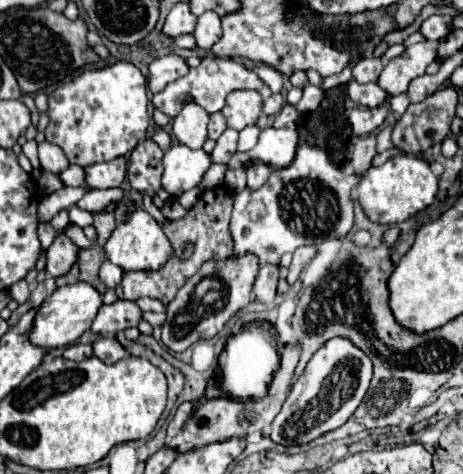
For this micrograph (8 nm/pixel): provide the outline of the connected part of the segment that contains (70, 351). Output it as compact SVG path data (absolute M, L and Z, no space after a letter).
M72 344L72 346L68 346L68 348L64 350L62 356L68 358L68 360L80 362L80 360L86 360L86 358L92 356L92 346L90 346L90 344Z

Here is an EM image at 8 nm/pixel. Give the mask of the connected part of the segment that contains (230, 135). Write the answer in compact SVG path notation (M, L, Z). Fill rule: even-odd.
M226 128L224 134L216 142L216 148L212 152L212 160L218 164L226 164L230 160L230 156L236 152L236 142L238 142L238 132L232 128Z

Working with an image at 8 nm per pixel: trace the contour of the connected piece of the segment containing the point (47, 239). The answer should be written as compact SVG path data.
M40 224L40 228L38 228L38 238L40 238L44 250L46 250L46 248L54 242L54 238L60 236L60 234L62 234L62 232L56 230L56 228L52 228L50 224Z

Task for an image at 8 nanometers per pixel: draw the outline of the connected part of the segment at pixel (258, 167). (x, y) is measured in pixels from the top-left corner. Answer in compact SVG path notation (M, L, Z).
M250 164L250 166L246 166L246 172L248 172L248 188L256 190L268 180L270 166L268 164Z

